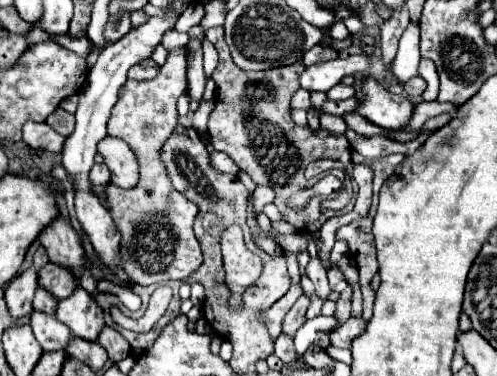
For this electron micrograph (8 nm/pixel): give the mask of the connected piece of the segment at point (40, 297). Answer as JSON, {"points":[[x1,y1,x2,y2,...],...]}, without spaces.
{"points":[[39,286,37,292,35,292,35,298,33,298,33,308,51,314,51,312,55,312,57,302,59,302,59,300,53,298,53,294,47,294,47,290,45,290,43,286]]}

